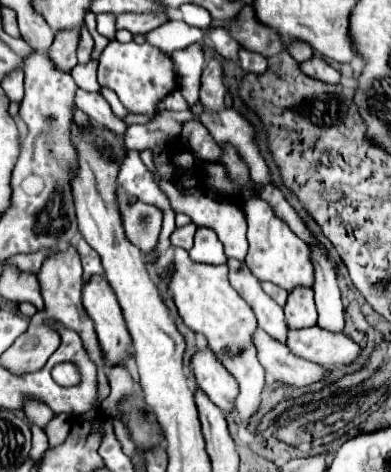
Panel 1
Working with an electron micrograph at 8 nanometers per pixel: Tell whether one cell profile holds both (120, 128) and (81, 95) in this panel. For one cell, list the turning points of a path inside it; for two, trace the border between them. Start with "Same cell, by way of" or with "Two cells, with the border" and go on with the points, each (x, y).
Same cell, by way of (102, 110)

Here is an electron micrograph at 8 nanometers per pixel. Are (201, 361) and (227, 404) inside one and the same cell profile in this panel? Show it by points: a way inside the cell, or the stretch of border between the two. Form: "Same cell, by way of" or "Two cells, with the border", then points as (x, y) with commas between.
Same cell, by way of (218, 380)

